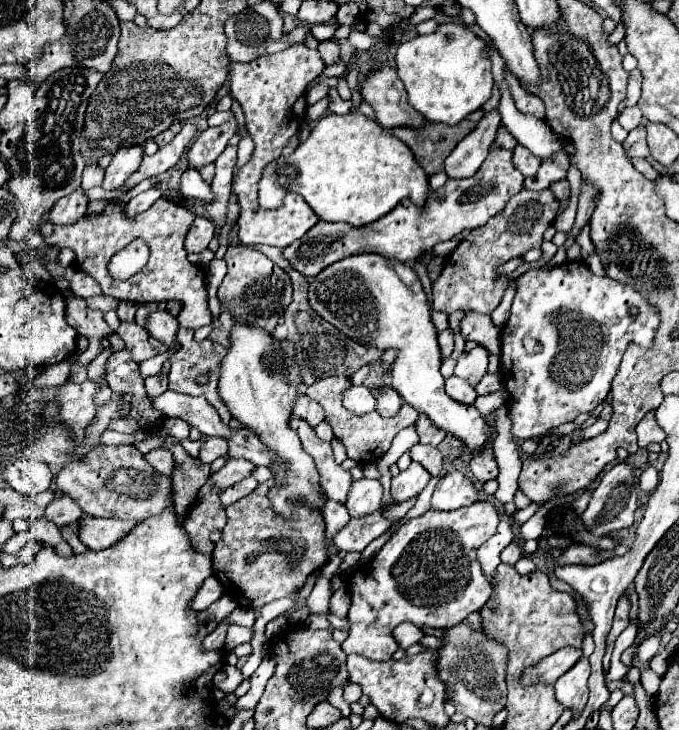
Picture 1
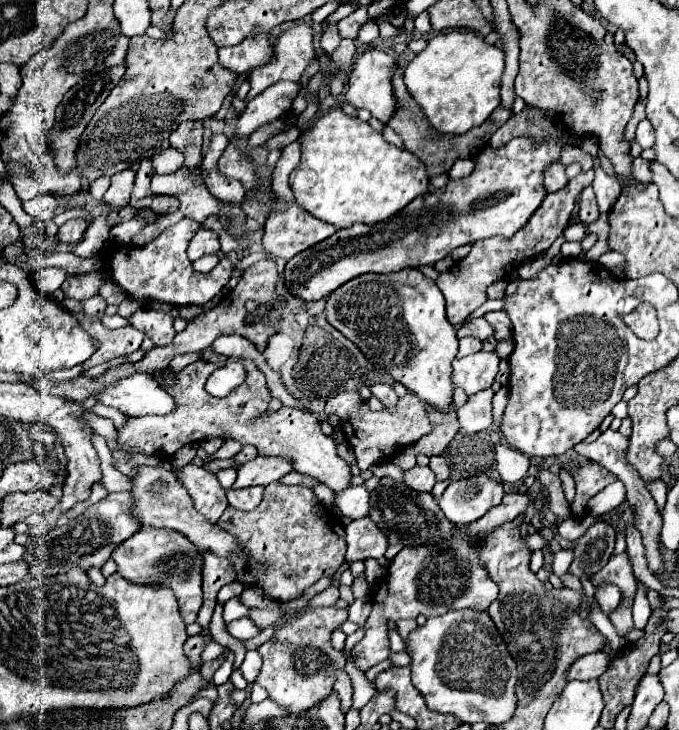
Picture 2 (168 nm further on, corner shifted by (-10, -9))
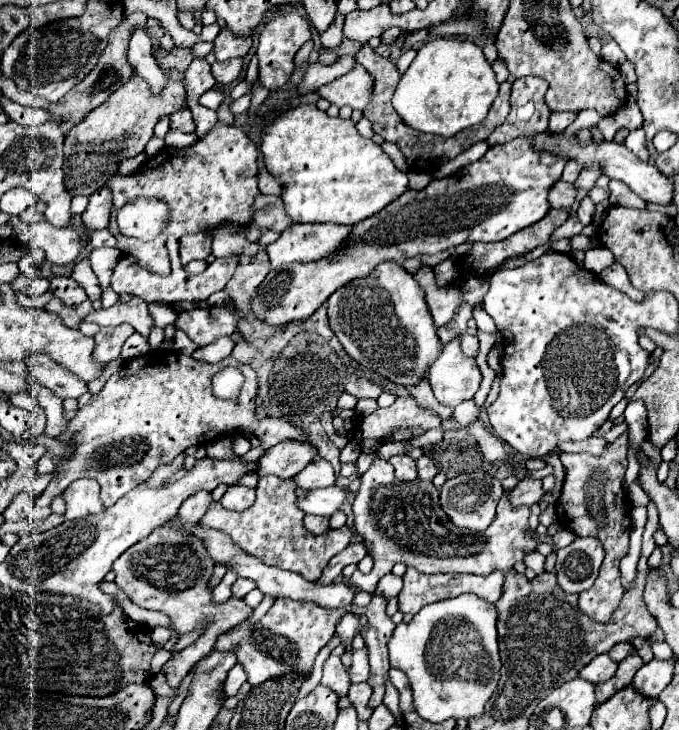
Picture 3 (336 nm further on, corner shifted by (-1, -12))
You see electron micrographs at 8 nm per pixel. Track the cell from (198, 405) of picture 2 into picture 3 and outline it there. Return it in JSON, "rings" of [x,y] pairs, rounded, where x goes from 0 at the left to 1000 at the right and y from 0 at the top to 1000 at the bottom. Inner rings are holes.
{"rings":[[[224,479],[183,496],[174,510],[159,518],[147,540],[141,545],[135,542],[133,551],[100,575],[97,592],[85,597],[85,603],[100,608],[109,619],[94,625],[85,649],[50,685],[47,710],[71,710],[74,688],[115,658],[115,652],[144,658],[150,690],[159,696],[206,660],[218,658],[233,638],[250,636],[274,614],[306,608],[321,597],[359,597],[371,611],[386,614],[401,614],[418,603],[454,603],[454,597],[424,575],[395,570],[380,575],[374,570],[377,534],[377,510],[348,496],[342,488],[321,499],[306,499],[283,488],[259,485],[256,479]],[[336,501],[353,504],[362,518],[351,548],[330,548],[312,537],[312,515]]]}

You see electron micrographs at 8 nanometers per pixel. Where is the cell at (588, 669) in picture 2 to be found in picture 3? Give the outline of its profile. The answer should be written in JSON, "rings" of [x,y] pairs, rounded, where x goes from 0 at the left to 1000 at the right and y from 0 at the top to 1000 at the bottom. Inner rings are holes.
{"rings":[[[881,896],[857,921],[854,921],[854,929],[872,934],[872,937],[884,937],[884,934],[892,934],[898,932],[904,923],[907,923],[907,915],[910,915],[910,907],[901,904],[895,896]]]}

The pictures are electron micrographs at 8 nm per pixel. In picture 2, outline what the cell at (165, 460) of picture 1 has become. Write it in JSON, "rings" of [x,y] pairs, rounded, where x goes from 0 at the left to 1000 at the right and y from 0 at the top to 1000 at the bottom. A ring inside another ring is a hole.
{"rings":[[[284,634],[258,642],[261,656],[281,675],[287,686],[287,697],[308,711],[308,716],[320,716],[328,700],[334,697],[331,670],[323,664],[320,653],[305,648],[299,640]]]}

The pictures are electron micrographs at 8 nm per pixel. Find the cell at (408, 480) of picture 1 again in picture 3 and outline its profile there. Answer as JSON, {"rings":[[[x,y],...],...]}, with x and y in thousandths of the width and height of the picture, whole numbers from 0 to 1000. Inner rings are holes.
{"rings":[[[583,622],[583,625],[574,625],[571,633],[580,638],[580,647],[586,652],[586,658],[613,658],[616,649],[613,649],[613,638],[610,638],[610,630],[604,625],[595,625],[595,622]]]}

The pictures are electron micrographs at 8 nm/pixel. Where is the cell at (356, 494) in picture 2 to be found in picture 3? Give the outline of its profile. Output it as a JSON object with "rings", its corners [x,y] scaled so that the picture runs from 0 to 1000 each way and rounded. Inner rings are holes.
{"rings":[[[483,666],[483,668],[465,668],[454,671],[448,682],[436,682],[436,693],[448,704],[471,704],[471,707],[489,707],[495,699],[504,696],[510,682],[507,668],[501,666]]]}

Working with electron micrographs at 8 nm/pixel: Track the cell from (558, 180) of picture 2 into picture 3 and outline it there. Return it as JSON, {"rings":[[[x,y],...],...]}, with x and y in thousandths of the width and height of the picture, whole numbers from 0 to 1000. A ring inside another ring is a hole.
{"rings":[[[822,249],[816,252],[816,260],[810,260],[810,282],[813,285],[839,285],[848,274],[848,266],[851,260],[837,252],[837,249]]]}

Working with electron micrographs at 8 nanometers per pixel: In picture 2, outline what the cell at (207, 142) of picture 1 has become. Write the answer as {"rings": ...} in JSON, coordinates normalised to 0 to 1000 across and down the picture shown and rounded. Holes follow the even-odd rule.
{"rings":[[[414,111],[414,114],[399,116],[399,122],[390,122],[381,133],[370,136],[364,141],[364,149],[349,163],[346,188],[358,193],[384,171],[411,163],[417,155],[429,149],[432,136],[437,133],[440,122],[443,119],[429,111]]]}

